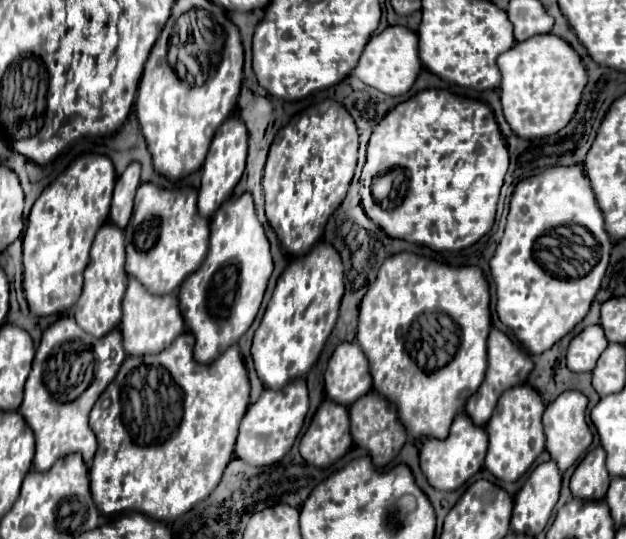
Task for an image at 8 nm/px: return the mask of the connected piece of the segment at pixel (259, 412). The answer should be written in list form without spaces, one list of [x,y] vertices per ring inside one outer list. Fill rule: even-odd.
[[[294,379],[288,385],[284,385],[280,391],[264,389],[260,399],[248,407],[240,423],[240,435],[236,441],[236,457],[258,467],[280,461],[294,445],[304,425],[306,413],[308,413],[308,389],[306,389],[304,379]]]

